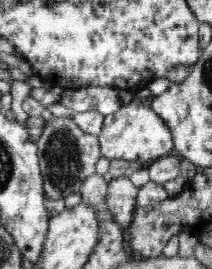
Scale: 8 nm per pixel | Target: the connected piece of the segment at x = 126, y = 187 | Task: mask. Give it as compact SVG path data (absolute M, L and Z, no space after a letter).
M109 178L106 205L112 211L115 222L121 224L125 238L129 238L129 229L134 219L138 188L129 178Z

